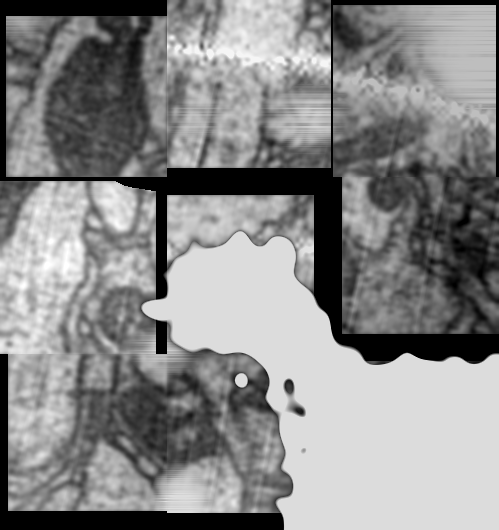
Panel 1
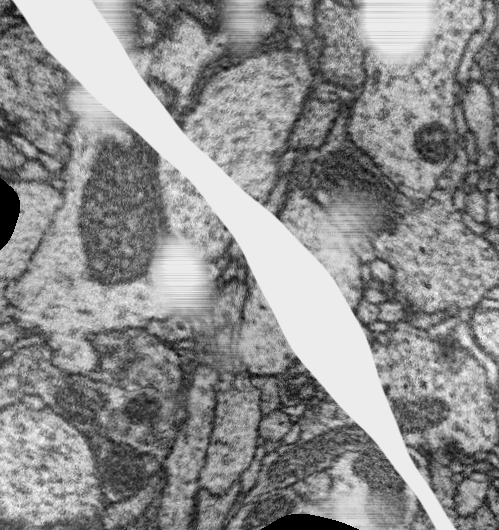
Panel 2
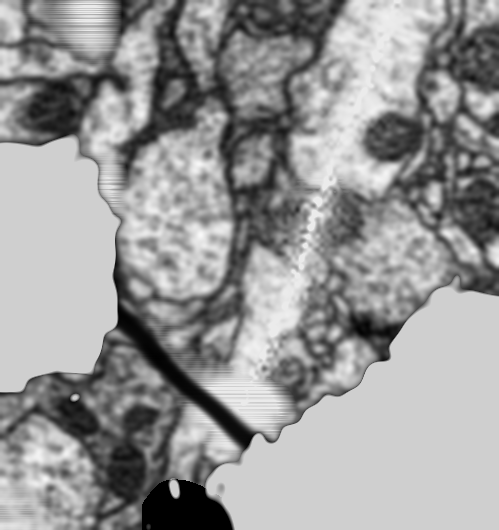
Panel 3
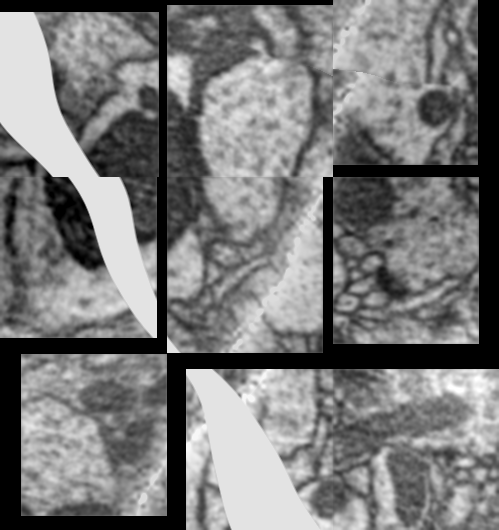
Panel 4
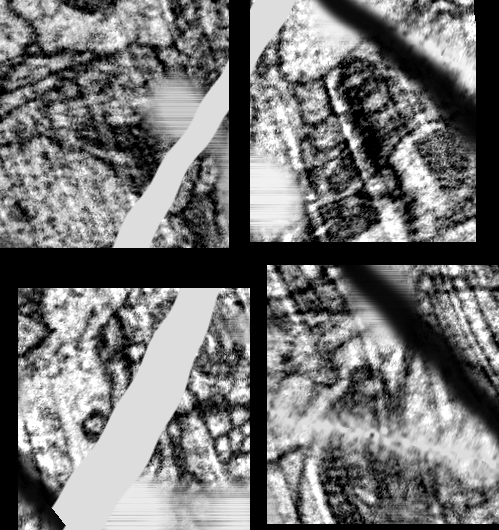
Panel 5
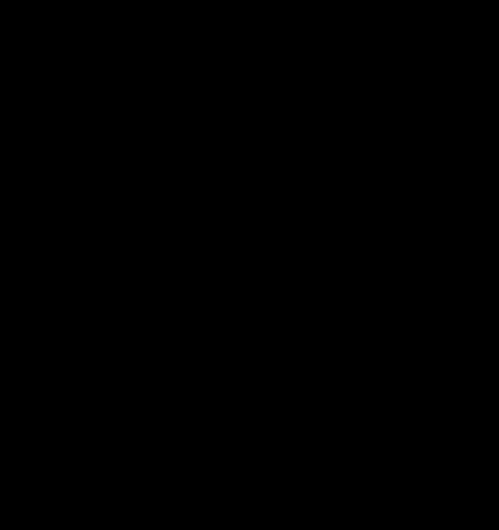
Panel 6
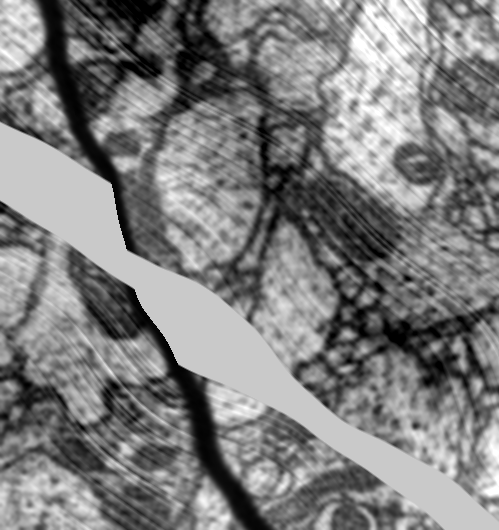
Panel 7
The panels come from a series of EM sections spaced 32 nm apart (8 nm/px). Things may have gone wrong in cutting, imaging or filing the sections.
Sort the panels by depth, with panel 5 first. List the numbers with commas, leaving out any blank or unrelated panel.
5, 4, 1, 2, 7, 3

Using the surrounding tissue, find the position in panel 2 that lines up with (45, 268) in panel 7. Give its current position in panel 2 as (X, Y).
(60, 213)

